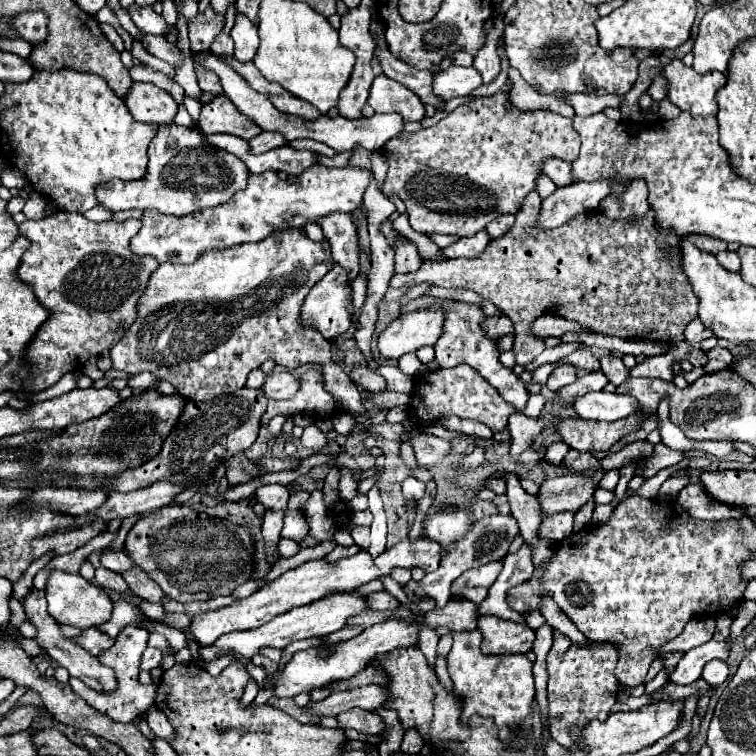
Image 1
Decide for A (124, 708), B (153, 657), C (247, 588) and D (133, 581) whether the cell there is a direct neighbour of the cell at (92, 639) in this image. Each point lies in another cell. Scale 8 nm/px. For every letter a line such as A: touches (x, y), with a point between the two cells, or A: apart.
A: touches (106, 650)
B: apart
C: apart
D: apart

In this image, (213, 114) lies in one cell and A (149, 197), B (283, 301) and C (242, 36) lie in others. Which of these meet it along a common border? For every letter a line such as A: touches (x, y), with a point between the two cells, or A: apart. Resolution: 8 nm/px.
A: touches (200, 132)
B: apart
C: apart

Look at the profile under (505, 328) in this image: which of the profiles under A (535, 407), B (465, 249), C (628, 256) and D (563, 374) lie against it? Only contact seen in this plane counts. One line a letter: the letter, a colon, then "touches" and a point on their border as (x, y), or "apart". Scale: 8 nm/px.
A: apart
B: apart
C: touches (511, 321)
D: apart

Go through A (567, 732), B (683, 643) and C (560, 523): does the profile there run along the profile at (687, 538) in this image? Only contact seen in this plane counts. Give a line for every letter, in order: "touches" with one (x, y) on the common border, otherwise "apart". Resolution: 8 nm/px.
A: touches (616, 659)
B: touches (681, 630)
C: touches (565, 538)

